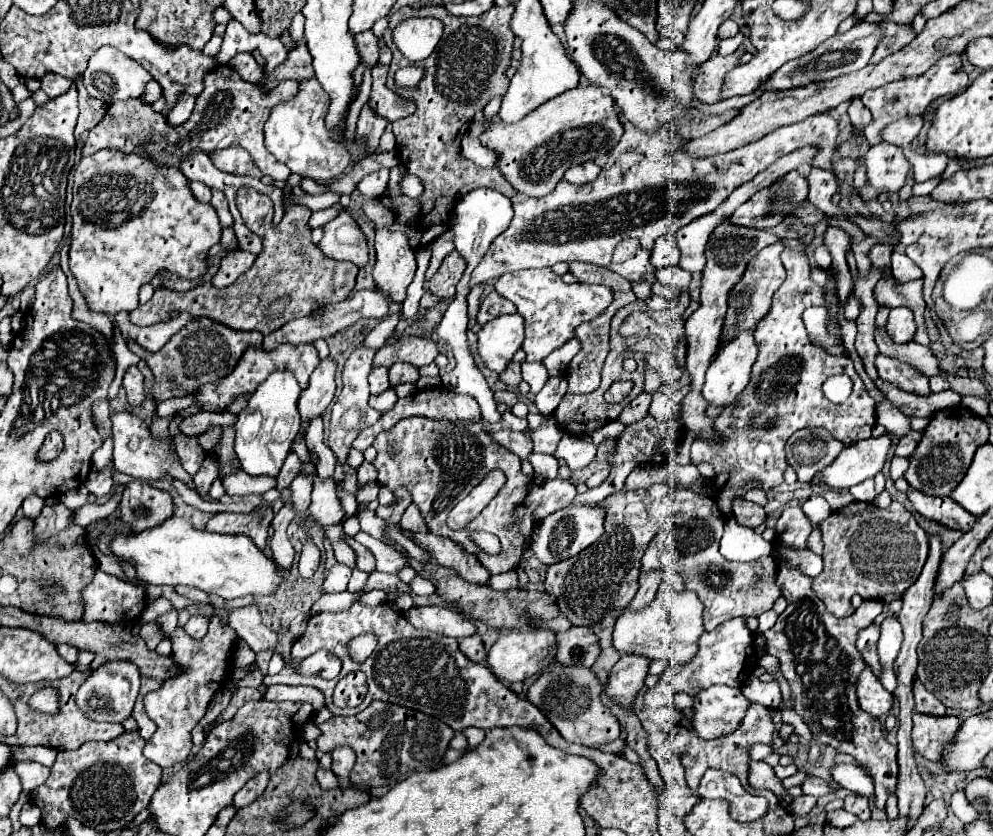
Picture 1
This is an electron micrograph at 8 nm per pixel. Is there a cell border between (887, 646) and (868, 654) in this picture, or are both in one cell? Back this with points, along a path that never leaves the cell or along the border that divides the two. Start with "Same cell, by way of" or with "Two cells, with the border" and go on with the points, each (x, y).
Two cells, with the border (876, 644), (877, 651), (882, 663), (882, 673), (879, 679)

